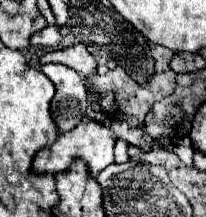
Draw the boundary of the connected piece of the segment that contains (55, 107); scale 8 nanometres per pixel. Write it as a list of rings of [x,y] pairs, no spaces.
[[[58,63],[44,65],[42,73],[56,87],[56,95],[50,103],[56,129],[58,133],[66,133],[86,117],[88,95],[84,91],[84,81],[74,69]]]

